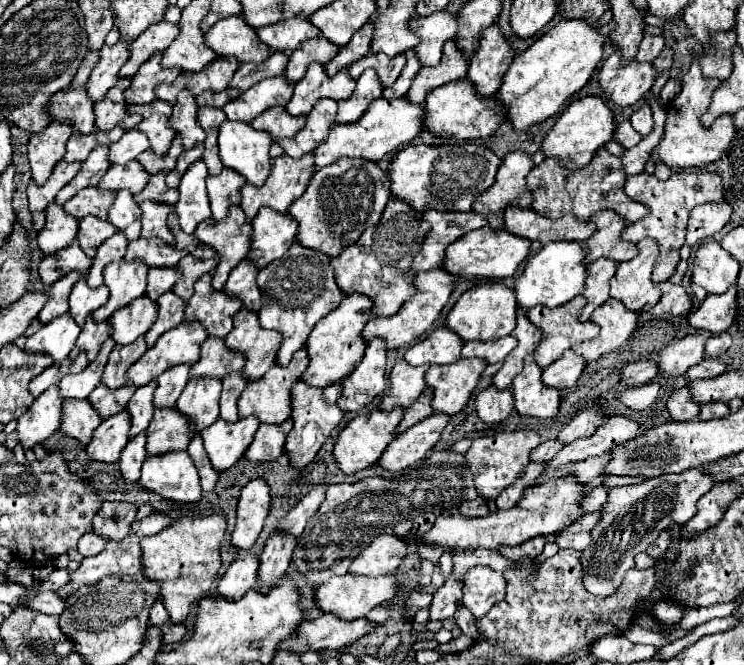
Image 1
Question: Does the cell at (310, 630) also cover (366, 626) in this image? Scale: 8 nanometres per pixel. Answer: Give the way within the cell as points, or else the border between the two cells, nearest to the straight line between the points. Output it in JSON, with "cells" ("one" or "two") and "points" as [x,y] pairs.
{"cells":"one","points":[[346,630]]}

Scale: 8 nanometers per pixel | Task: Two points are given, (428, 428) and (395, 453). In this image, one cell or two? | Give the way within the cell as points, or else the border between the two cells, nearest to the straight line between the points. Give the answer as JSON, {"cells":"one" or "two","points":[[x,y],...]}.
{"cells":"one","points":[[409,439]]}

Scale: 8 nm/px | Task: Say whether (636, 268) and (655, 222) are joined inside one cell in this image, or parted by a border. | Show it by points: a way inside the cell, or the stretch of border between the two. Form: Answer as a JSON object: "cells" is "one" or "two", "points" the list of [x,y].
{"cells":"two","points":[[637,244],[645,237],[658,241],[660,257],[654,266],[652,274],[652,280],[657,285]]}

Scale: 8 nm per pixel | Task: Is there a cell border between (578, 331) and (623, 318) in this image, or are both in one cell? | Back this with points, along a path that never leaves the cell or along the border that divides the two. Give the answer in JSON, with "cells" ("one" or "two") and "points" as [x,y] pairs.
{"cells":"two","points":[[571,348],[573,345],[576,345],[577,343],[592,339],[593,337],[597,337],[600,328],[598,328],[598,325],[594,324],[591,320]]}

